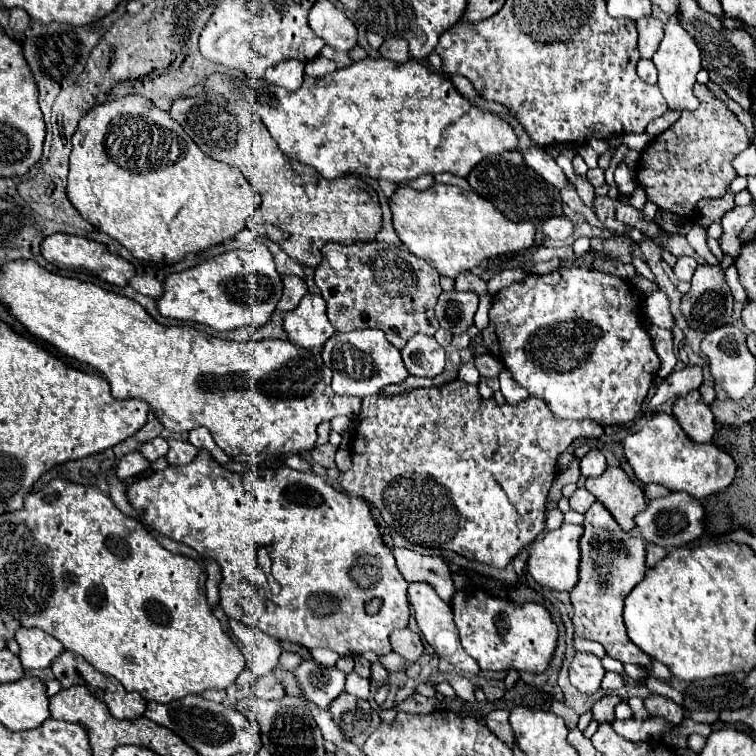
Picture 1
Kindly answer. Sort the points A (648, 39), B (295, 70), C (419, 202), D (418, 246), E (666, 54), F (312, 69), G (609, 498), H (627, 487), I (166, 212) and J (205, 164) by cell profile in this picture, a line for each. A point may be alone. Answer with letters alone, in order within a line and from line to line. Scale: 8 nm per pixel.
A
B
C D
E
F
G H
I J

